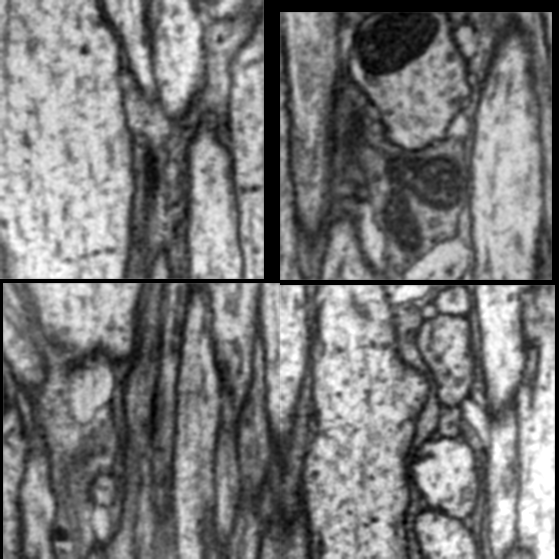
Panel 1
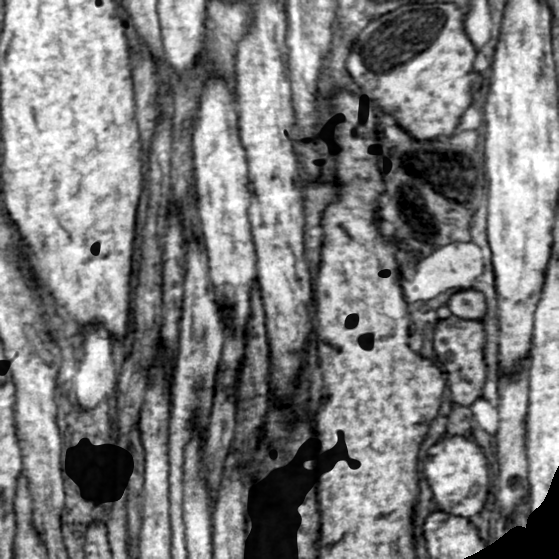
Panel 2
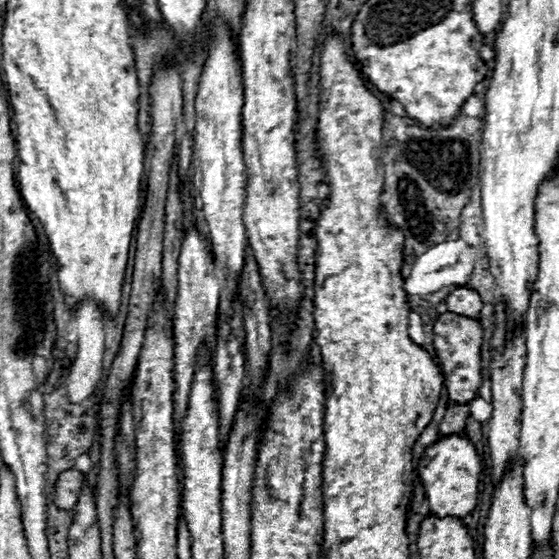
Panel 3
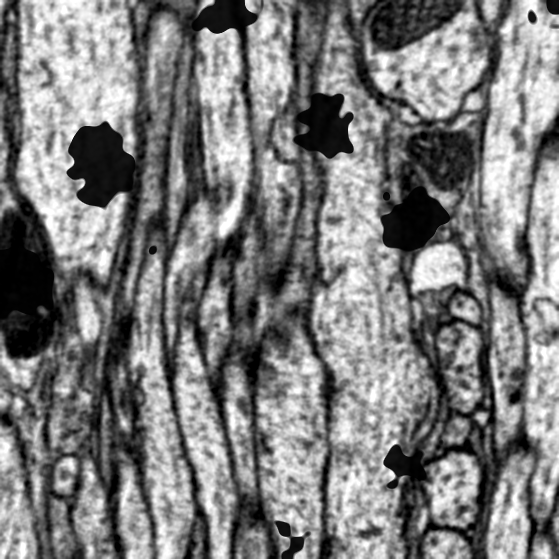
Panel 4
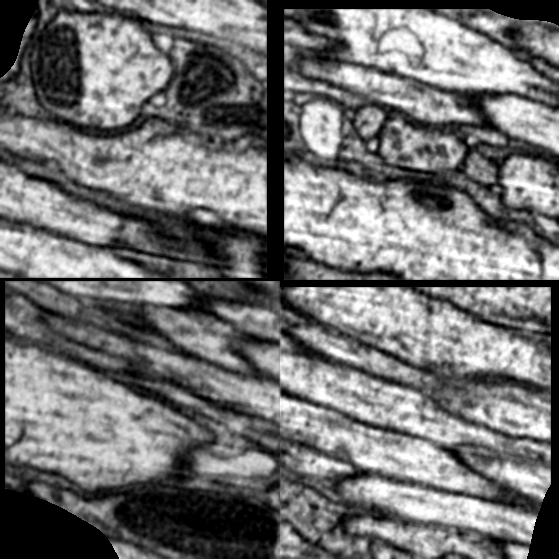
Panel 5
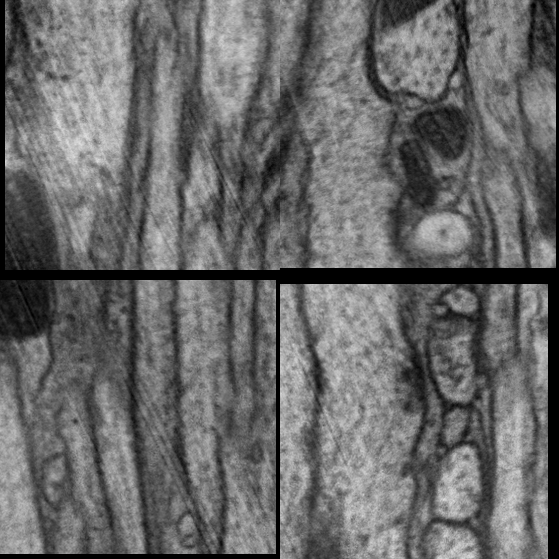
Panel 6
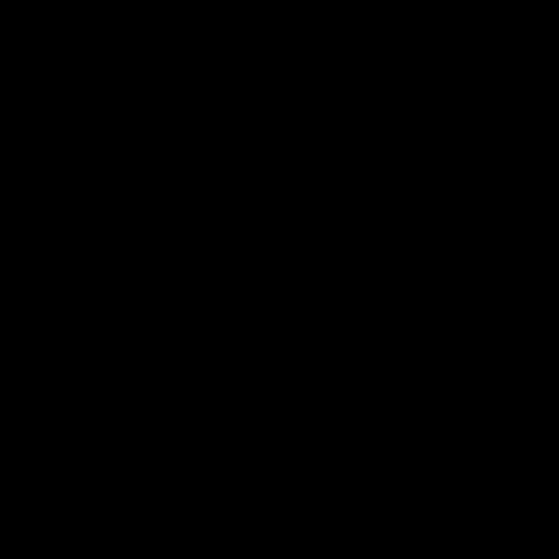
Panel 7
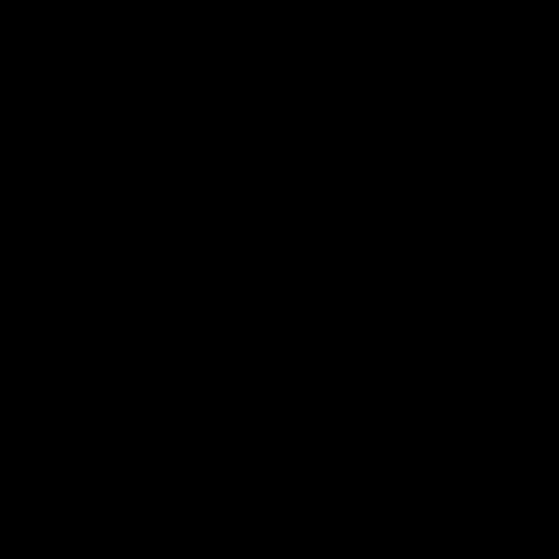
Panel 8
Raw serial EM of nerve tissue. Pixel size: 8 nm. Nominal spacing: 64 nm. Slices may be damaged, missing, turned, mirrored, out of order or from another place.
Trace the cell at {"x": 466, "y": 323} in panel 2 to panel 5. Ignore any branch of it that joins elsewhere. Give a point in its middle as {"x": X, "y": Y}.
{"x": 404, "y": 143}

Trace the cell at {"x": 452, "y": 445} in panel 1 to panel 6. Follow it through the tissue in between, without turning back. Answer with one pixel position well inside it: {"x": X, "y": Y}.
{"x": 458, "y": 484}

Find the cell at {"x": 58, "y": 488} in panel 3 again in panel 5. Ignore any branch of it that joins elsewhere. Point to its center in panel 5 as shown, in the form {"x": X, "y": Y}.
{"x": 393, "y": 558}

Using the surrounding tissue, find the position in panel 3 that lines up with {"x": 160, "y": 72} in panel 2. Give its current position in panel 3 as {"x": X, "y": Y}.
{"x": 166, "y": 80}

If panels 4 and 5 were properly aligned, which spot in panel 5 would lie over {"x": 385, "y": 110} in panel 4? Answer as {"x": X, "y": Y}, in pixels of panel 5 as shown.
{"x": 145, "y": 124}

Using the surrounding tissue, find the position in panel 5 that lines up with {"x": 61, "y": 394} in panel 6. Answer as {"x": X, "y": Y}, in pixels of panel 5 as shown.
{"x": 320, "y": 526}

